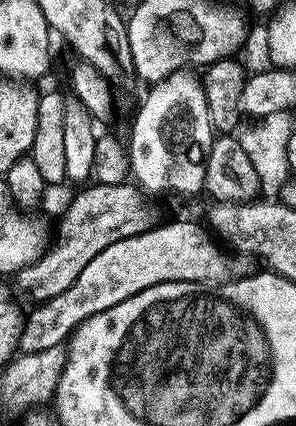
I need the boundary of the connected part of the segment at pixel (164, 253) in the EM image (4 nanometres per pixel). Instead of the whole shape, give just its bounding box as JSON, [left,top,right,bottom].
[18,221,227,355]

